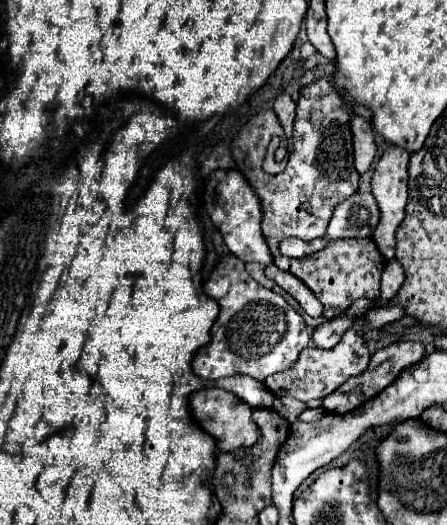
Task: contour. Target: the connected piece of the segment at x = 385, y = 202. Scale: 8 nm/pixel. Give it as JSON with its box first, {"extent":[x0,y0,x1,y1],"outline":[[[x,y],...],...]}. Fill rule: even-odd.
{"extent":[372,146,410,260],"outline":[[[390,146],[384,150],[382,158],[376,164],[374,176],[372,176],[372,194],[380,206],[380,226],[374,230],[374,242],[378,250],[384,254],[386,260],[394,260],[394,250],[396,250],[396,228],[404,220],[404,208],[408,200],[408,160],[410,152],[406,152],[400,146]]]}

